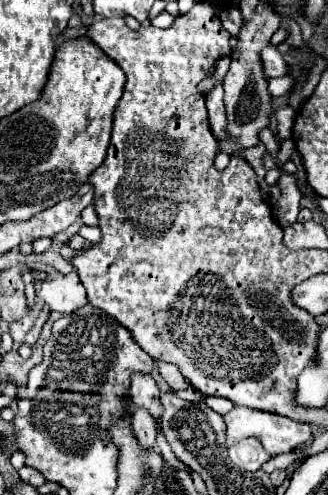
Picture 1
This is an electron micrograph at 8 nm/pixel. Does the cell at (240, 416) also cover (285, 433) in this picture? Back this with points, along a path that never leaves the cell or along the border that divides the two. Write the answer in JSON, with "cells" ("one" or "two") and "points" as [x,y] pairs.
{"cells":"one","points":[[263,423]]}

